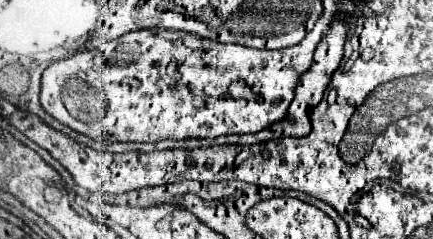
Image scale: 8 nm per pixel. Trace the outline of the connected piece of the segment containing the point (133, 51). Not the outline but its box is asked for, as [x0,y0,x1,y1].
[42,30,324,142]

